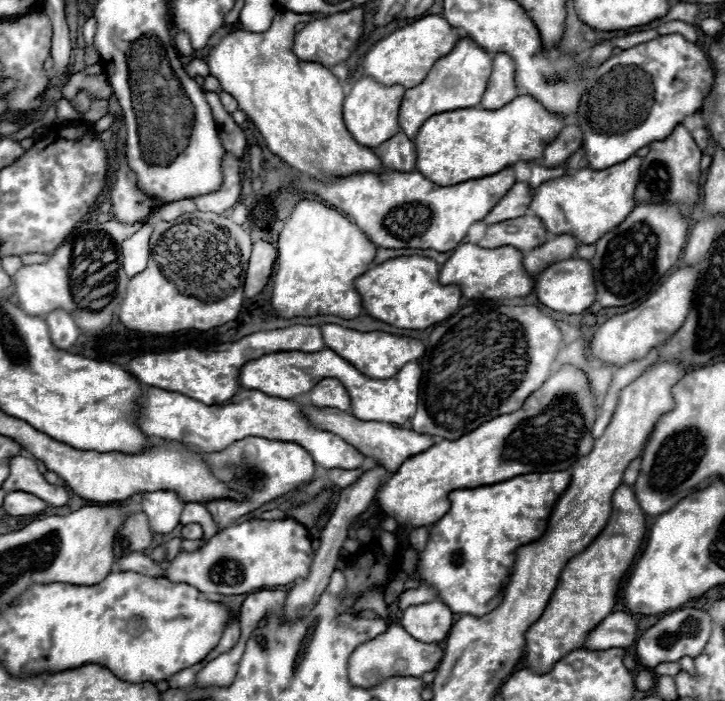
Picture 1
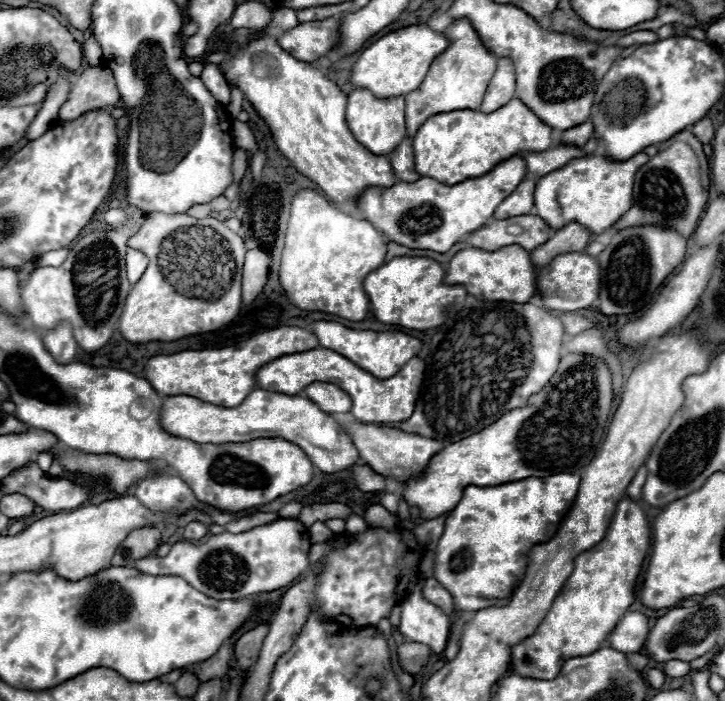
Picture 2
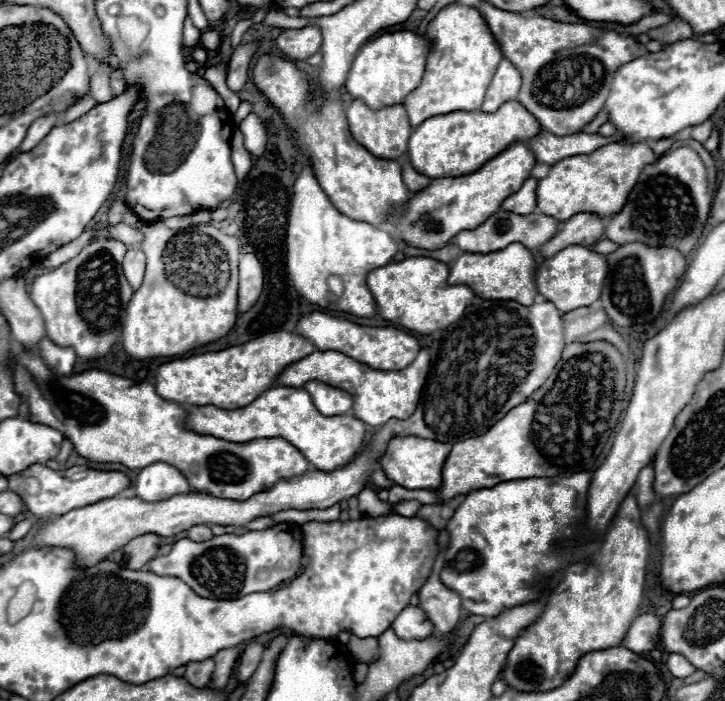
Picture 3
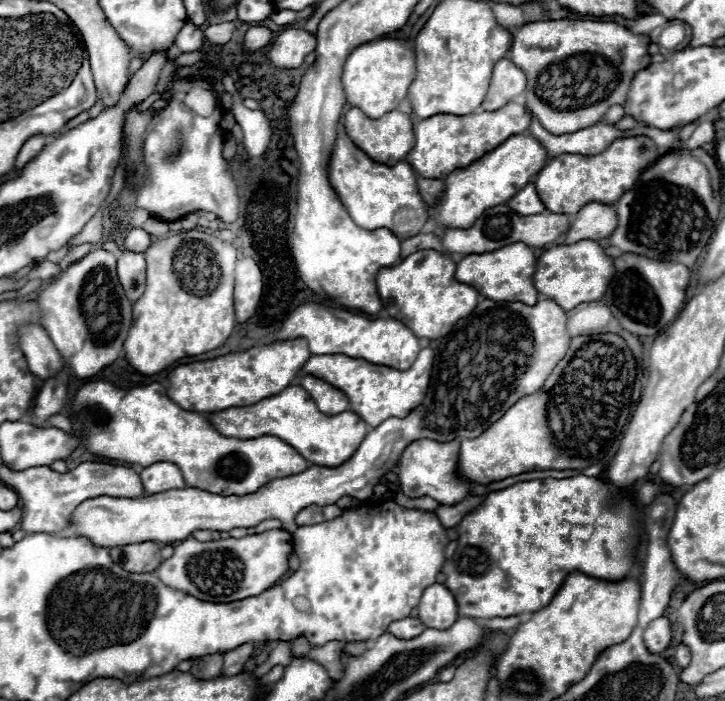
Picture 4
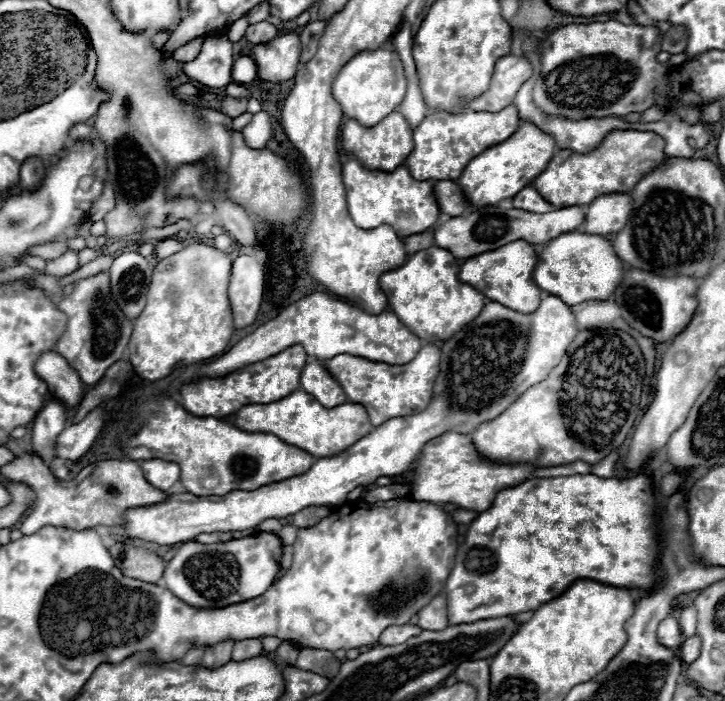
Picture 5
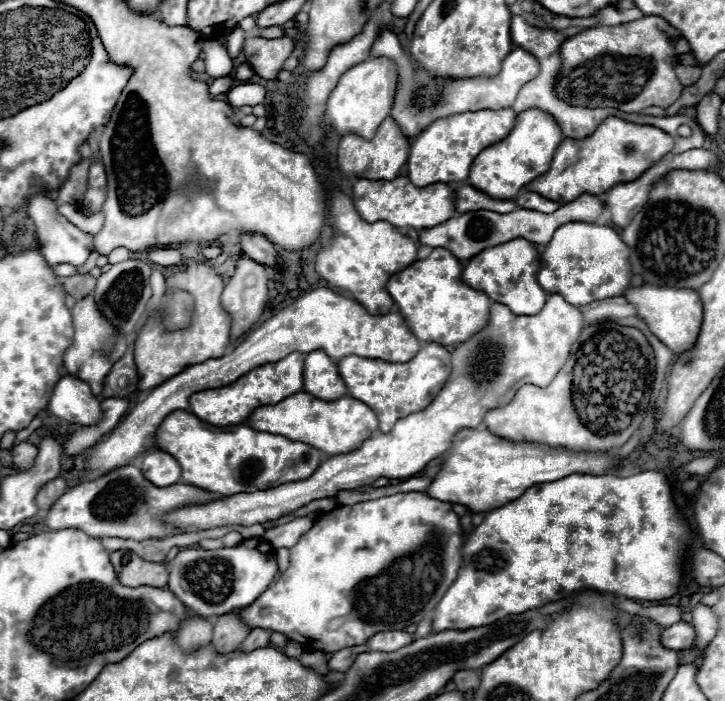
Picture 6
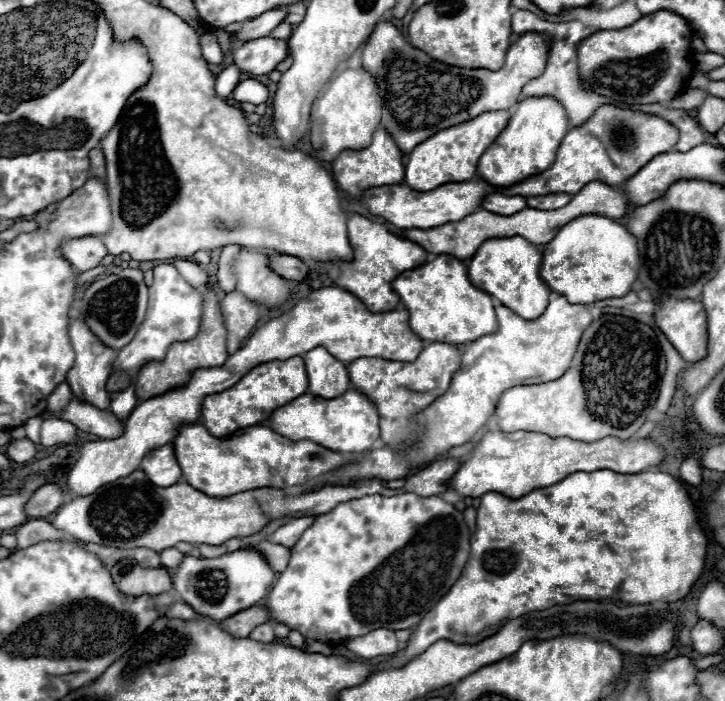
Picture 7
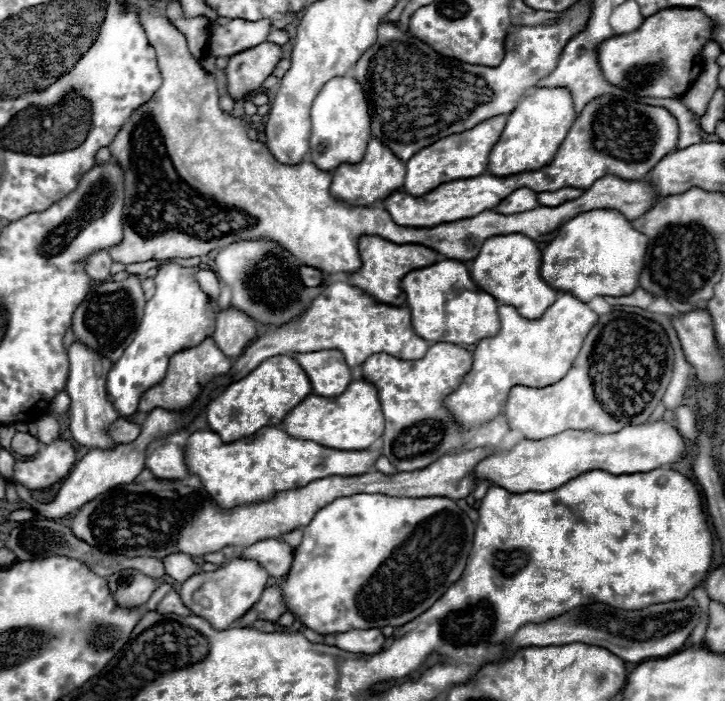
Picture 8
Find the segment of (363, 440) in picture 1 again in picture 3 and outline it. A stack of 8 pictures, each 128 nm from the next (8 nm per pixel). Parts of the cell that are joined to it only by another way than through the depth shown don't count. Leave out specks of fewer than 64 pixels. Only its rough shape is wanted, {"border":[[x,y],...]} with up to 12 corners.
{"border":[[396,436],[378,460],[408,490],[442,488],[452,444]]}

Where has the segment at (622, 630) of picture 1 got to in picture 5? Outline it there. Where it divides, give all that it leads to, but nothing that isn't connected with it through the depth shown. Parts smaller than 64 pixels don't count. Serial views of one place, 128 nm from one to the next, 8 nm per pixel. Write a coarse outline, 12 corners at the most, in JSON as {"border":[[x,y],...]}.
{"border":[[674,616],[660,622],[658,642],[678,648],[684,642],[680,624]]}

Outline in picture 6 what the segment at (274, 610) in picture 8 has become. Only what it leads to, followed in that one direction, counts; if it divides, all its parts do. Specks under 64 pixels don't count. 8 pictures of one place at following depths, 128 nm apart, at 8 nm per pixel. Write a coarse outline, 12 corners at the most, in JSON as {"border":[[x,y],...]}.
{"border":[[238,614],[218,616],[212,644],[232,652],[252,628]]}

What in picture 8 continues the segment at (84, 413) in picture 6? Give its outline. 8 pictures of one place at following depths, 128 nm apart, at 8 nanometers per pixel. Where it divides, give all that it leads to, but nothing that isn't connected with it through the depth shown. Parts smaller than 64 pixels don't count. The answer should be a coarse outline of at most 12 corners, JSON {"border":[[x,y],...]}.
{"border":[[116,420],[110,436],[114,442],[130,442],[140,436],[140,426]]}

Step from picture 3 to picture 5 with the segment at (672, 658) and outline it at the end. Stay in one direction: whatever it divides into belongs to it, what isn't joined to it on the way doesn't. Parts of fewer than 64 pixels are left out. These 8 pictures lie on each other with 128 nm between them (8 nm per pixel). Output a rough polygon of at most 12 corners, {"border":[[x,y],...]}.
{"border":[[686,638],[680,646],[686,664],[700,656],[702,638]]}

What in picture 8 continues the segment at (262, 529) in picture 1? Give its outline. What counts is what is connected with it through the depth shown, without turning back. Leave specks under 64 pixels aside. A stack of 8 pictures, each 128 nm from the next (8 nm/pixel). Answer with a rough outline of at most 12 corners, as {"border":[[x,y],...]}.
{"border":[[240,558],[182,582],[180,598],[216,630],[248,612],[270,578]]}

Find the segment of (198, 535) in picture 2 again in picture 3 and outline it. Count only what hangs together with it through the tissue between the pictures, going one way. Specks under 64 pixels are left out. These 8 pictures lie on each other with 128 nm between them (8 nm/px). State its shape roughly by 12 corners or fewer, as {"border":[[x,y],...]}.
{"border":[[194,526],[188,538],[194,542],[206,542],[214,534],[208,526]]}

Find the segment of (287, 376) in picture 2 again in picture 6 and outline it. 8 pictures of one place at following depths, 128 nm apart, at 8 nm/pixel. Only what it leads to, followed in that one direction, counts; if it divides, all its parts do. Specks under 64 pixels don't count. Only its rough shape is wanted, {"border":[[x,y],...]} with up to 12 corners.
{"border":[[430,342],[410,362],[338,360],[348,394],[390,432],[450,376]]}

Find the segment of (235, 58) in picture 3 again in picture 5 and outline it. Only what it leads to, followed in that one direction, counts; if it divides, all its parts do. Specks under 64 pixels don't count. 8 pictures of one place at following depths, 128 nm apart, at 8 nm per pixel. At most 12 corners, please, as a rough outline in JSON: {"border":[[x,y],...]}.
{"border":[[270,22],[252,24],[246,30],[246,40],[264,44],[278,36]]}

